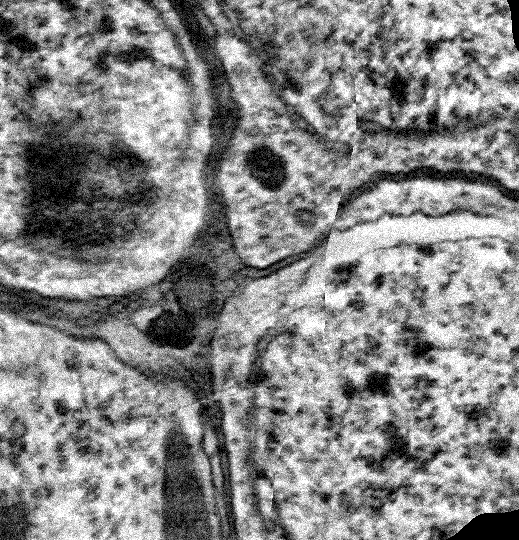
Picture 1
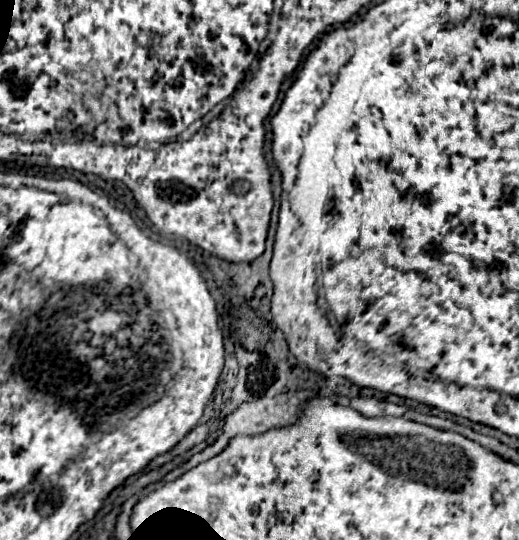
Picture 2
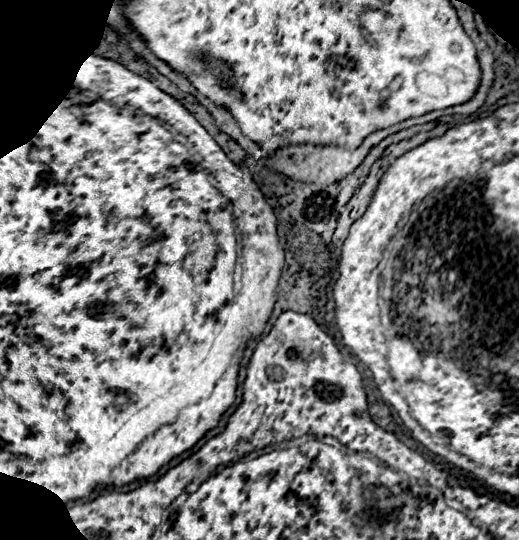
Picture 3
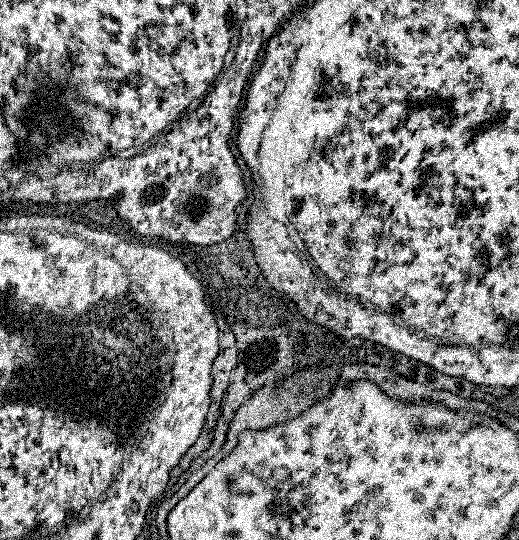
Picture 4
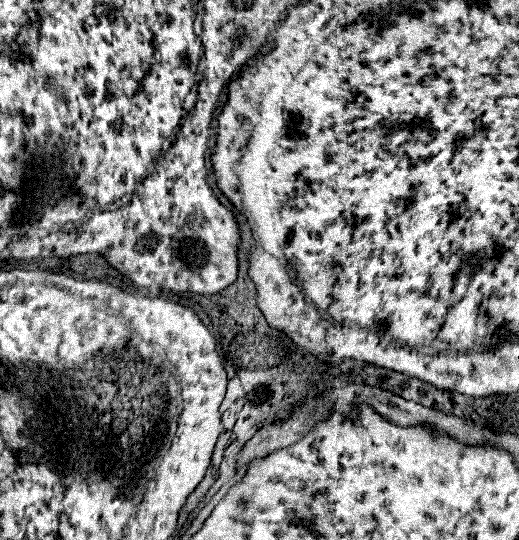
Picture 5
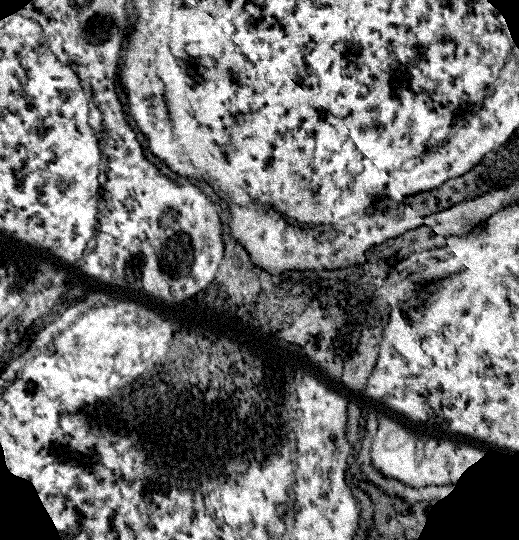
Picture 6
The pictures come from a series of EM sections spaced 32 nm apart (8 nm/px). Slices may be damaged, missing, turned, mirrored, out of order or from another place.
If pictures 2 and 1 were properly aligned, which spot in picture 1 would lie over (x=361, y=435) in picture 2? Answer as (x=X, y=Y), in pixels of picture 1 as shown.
(x=183, y=451)

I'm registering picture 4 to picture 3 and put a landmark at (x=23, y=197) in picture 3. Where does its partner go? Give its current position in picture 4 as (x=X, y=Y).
(x=516, y=210)

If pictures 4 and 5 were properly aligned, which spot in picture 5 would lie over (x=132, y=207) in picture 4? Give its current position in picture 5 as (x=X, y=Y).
(x=124, y=259)

